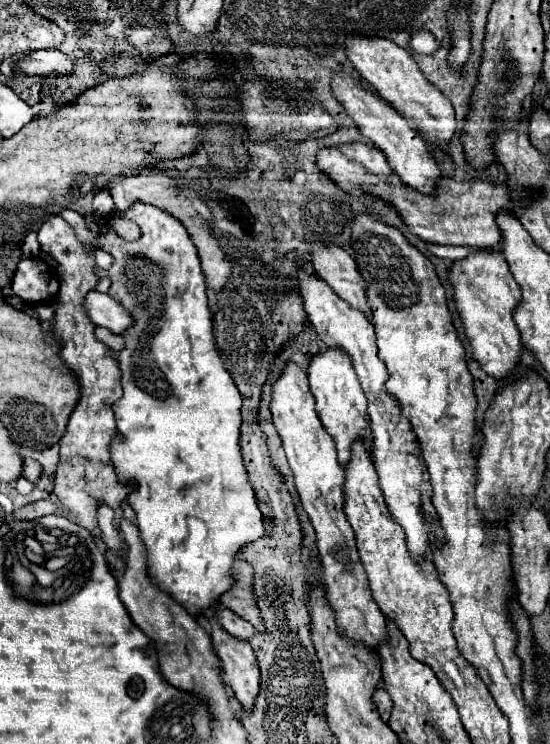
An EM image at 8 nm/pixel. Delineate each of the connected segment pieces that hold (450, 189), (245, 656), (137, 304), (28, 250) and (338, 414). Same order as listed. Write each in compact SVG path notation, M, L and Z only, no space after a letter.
M366 143L322 149L318 153L318 165L320 165L320 171L324 171L330 179L340 183L344 191L352 193L356 189L364 189L396 205L396 209L400 211L410 231L426 243L470 245L470 247L484 247L484 249L492 247L500 243L500 231L496 225L498 209L500 207L514 209L514 203L508 195L508 185L486 181L486 179L456 181L450 177L440 177L434 191L430 195L424 195L408 187L406 183L402 183L402 179L386 163L386 155L372 145L368 147Z
M214 617L208 619L212 629L212 647L222 663L222 679L226 685L230 685L238 697L238 701L244 705L244 709L250 709L260 687L260 671L256 655L248 641L236 639L224 631Z
M132 203L126 211L122 211L122 217L126 221L132 221L140 227L140 237L136 241L126 241L122 239L114 227L106 227L104 233L100 233L100 245L106 253L110 253L114 257L112 267L108 269L108 277L112 281L112 287L108 291L108 295L112 299L116 299L124 309L130 311L132 315L132 327L128 327L128 331L124 333L124 349L120 351L118 363L120 363L120 371L122 371L122 389L124 395L112 405L114 415L116 415L116 435L112 439L110 445L110 457L116 469L118 479L130 487L128 493L128 503L130 507L136 511L136 523L140 527L140 537L146 545L146 555L148 555L148 573L152 573L154 583L172 593L174 599L178 603L182 603L192 615L198 615L202 609L208 609L216 603L218 595L224 593L226 589L230 589L232 585L232 563L234 563L234 555L236 551L244 545L250 543L254 539L258 539L264 533L262 527L262 513L258 509L256 497L254 497L254 489L248 481L246 469L244 469L244 461L240 455L240 445L238 445L238 437L240 437L240 407L242 407L242 397L240 391L236 387L236 383L232 381L232 375L226 371L218 347L216 347L216 331L212 327L212 311L208 305L208 297L206 297L206 283L204 283L204 275L200 269L200 257L198 257L198 249L192 243L186 227L174 219L170 213L156 209L148 203Z
M30 231L22 242L22 256L24 258L37 257L40 254L40 244L37 239L37 233Z
M328 347L326 351L318 351L310 355L310 365L308 365L308 377L310 377L310 391L316 399L316 411L318 417L324 425L324 429L332 435L336 449L338 449L338 461L344 467L350 459L350 443L356 437L362 437L366 441L366 447L370 449L370 425L368 425L368 415L366 415L366 395L360 387L358 375L354 367L350 365L352 361L348 359L344 349Z

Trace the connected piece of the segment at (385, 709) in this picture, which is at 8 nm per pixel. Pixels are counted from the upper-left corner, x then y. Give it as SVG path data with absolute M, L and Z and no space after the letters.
M376 689L376 693L374 693L372 699L374 699L376 707L378 707L380 717L388 723L388 719L390 719L390 711L392 711L392 699L390 699L390 695L388 695L384 689Z

